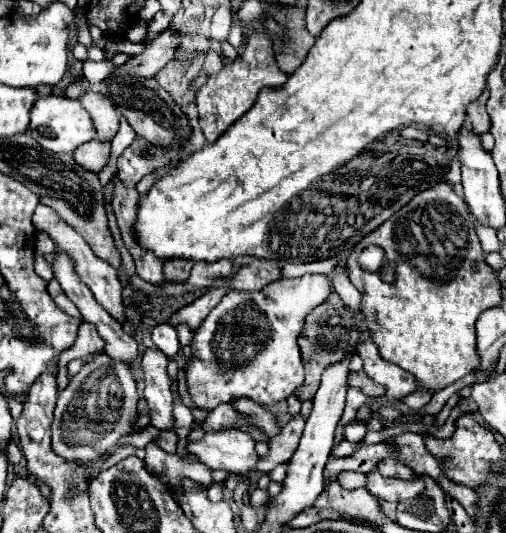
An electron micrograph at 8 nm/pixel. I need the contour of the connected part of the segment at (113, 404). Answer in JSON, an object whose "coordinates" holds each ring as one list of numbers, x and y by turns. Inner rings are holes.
{"coordinates":[[96,355,70,379,70,385,60,393,54,423,52,423,52,449,66,461,90,461,106,453,126,435,134,433,138,421,138,389,128,365,112,361,110,357]]}

